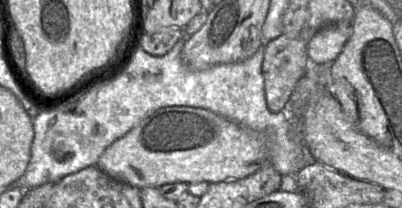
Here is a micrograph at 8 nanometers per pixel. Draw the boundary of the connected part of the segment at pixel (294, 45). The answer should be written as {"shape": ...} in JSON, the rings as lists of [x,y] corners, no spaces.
{"shape":[[[281,35],[266,44],[262,72],[269,110],[277,113],[285,108],[297,82],[305,73],[308,61],[308,43],[300,38]]]}

